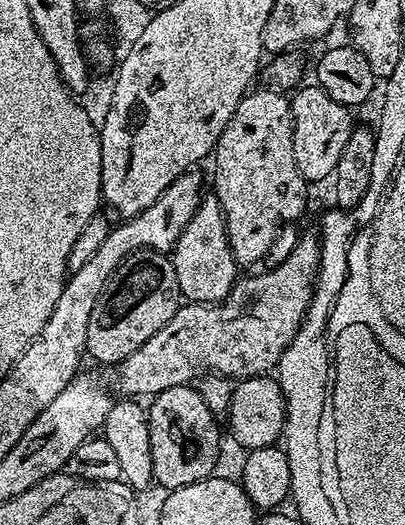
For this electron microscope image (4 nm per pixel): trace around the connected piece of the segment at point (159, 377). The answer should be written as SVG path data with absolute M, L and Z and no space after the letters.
M316 233L305 234L294 244L293 251L286 256L285 262L279 263L274 270L269 270L266 274L253 274L250 278L238 277L224 302L178 305L175 316L171 316L171 320L167 320L167 324L163 324L163 328L159 328L159 332L155 332L155 336L147 340L147 344L135 348L131 356L116 363L116 393L121 396L152 396L167 388L190 385L194 379L206 372L221 374L230 380L240 380L256 378L272 371L299 332L301 321L309 311L320 266L321 239Z

